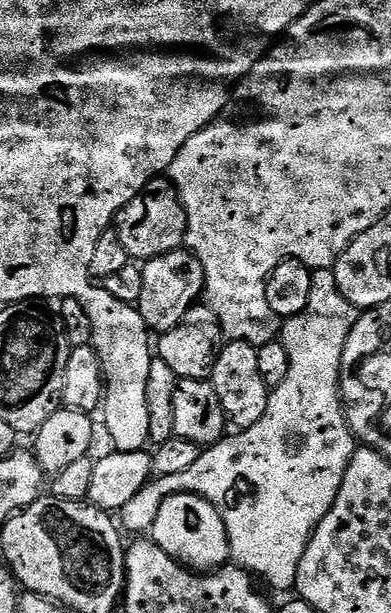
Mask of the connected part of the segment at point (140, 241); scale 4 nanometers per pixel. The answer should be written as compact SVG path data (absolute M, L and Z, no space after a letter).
M167 178L151 180L140 193L130 198L128 205L116 215L114 230L122 246L126 246L126 254L136 262L147 262L167 252L183 249L186 210L172 181Z

